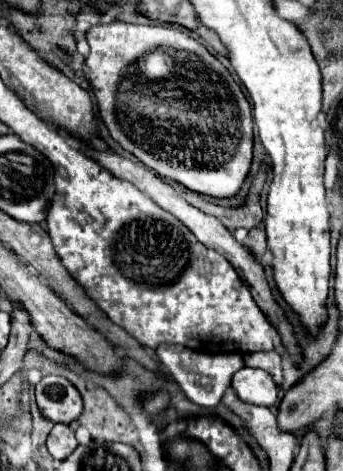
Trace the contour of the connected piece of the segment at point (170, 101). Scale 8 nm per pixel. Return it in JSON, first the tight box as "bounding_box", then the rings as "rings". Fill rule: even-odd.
{"bounding_box":[85,22,253,198],"rings":[[[111,22],[103,26],[93,26],[87,32],[87,42],[91,52],[85,58],[85,78],[93,86],[101,120],[105,122],[111,138],[123,150],[139,158],[145,166],[181,182],[185,188],[193,192],[211,198],[233,196],[241,188],[251,168],[253,120],[251,106],[239,84],[227,72],[227,68],[215,56],[211,56],[207,48],[199,44],[195,38],[167,26]],[[153,50],[167,52],[173,58],[173,68],[177,70],[161,82],[147,80],[145,74],[141,74],[137,68],[137,60]]]}

